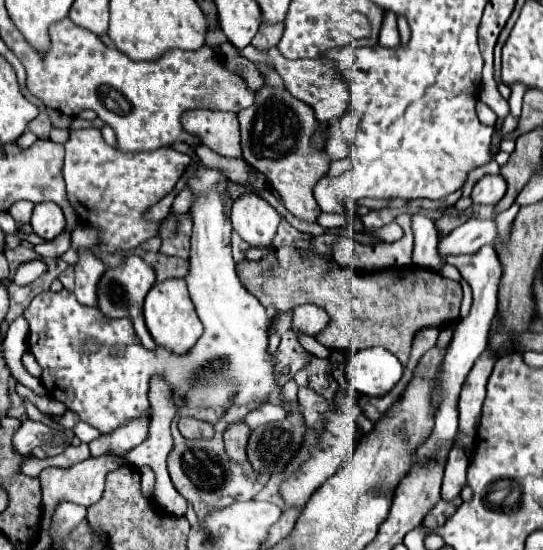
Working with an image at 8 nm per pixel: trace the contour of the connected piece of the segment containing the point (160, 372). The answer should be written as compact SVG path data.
M200 165L196 171L198 173L194 173L188 179L188 187L194 193L194 201L190 207L194 233L192 233L192 249L188 259L190 269L184 279L188 283L188 293L196 313L204 325L204 333L190 351L186 351L184 355L176 355L162 345L156 345L156 349L150 351L136 337L136 331L130 319L108 319L100 313L98 307L88 307L78 303L76 295L66 289L58 293L44 291L36 295L22 315L30 327L28 349L36 357L38 365L42 367L40 381L48 397L62 401L70 411L78 413L80 421L90 423L100 433L112 433L118 427L122 427L126 421L140 419L150 411L148 391L150 391L152 377L164 377L172 395L176 395L184 403L184 407L198 407L198 409L212 407L220 411L220 409L230 409L234 405L248 405L252 401L274 403L284 407L284 399L282 399L284 387L278 385L276 381L276 355L268 351L270 317L266 315L266 309L262 307L262 303L252 293L248 293L240 283L236 275L236 263L230 253L232 199L226 195L226 187L216 187L216 183L224 179L224 175L204 165Z

